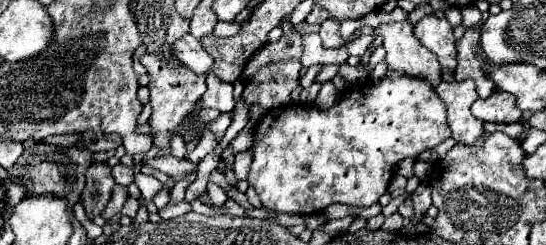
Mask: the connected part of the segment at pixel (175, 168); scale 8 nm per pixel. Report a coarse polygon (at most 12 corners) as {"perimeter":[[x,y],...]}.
{"perimeter":[[173,155],[147,159],[147,165],[173,177],[187,179],[195,163]]}

